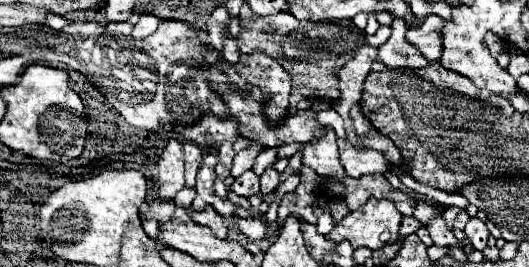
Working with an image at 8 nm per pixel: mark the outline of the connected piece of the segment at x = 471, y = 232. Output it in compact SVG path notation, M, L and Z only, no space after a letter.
M472 217L472 219L466 223L464 233L466 233L466 237L470 239L470 243L472 243L474 249L478 249L478 251L484 251L484 249L486 249L486 241L488 241L490 231L488 231L486 223L482 223L478 217Z

